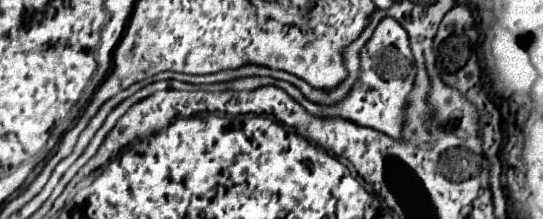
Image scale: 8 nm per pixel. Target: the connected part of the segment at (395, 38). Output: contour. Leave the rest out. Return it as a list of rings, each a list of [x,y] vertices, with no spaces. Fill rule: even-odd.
[[[385,18],[379,22],[377,30],[373,32],[371,40],[367,42],[363,54],[361,54],[361,74],[357,84],[353,86],[351,94],[337,106],[317,106],[309,100],[303,98],[303,94],[291,86],[289,82],[281,82],[281,80],[271,80],[271,78],[245,78],[245,80],[235,80],[235,82],[227,82],[227,84],[205,84],[205,86],[193,86],[193,84],[183,84],[177,80],[171,80],[165,84],[165,88],[171,90],[209,90],[209,92],[225,92],[225,90],[257,90],[261,86],[277,86],[283,92],[287,92],[295,102],[299,102],[309,114],[319,116],[319,118],[343,118],[349,122],[355,122],[359,126],[367,126],[367,128],[375,128],[391,138],[401,140],[403,134],[403,126],[405,126],[405,110],[407,110],[407,102],[415,84],[415,74],[417,74],[417,66],[415,66],[415,56],[411,52],[409,46],[409,36],[407,32],[399,26],[399,22],[395,22],[393,18]]]

